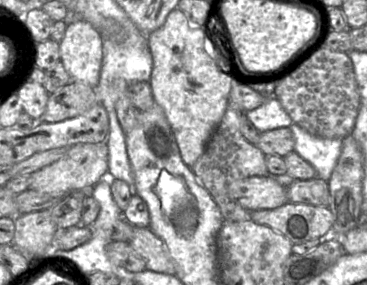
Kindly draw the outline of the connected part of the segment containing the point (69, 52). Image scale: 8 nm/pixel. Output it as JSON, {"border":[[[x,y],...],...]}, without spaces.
{"border":[[[79,17],[71,20],[59,43],[59,52],[71,81],[94,88],[97,86],[103,59],[103,39],[89,22]]]}

